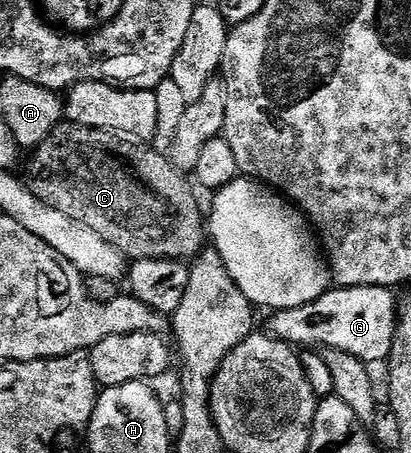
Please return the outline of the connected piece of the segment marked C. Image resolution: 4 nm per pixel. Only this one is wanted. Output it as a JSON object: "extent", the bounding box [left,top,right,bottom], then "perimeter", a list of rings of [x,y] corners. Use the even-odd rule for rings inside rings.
{"extent":[26,121,208,261],"perimeter":[[[66,121],[59,125],[39,147],[33,148],[31,155],[34,156],[31,157],[30,164],[26,167],[27,173],[30,174],[30,179],[28,178],[30,191],[36,193],[36,197],[40,197],[40,201],[44,201],[44,205],[52,205],[52,209],[57,209],[59,213],[72,217],[72,221],[80,221],[80,225],[88,225],[88,229],[93,229],[95,233],[100,233],[100,237],[104,237],[108,241],[108,245],[116,245],[116,249],[120,249],[120,253],[126,256],[127,260],[180,259],[190,261],[201,255],[207,246],[208,223],[204,218],[204,207],[202,211],[201,205],[198,204],[197,193],[199,194],[199,192],[195,190],[192,183],[192,188],[190,188],[190,183],[186,180],[189,178],[183,172],[178,171],[174,162],[163,152],[155,151],[153,146],[143,145],[138,141],[131,141],[129,138],[112,131],[88,129],[87,127],[81,127]]]}

